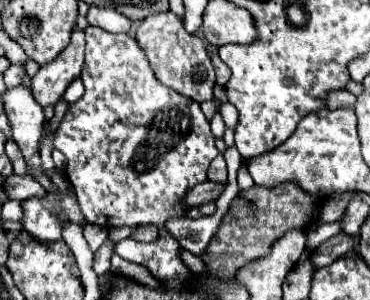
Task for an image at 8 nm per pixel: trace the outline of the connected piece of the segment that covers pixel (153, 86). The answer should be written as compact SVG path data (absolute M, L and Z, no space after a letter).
M88 26L88 28L86 28L86 62L84 62L84 66L82 66L82 82L84 82L84 88L86 88L84 96L82 96L78 102L74 102L74 104L68 106L64 118L60 120L58 128L52 132L50 138L52 138L52 146L66 156L66 174L68 174L68 180L72 182L72 186L74 186L74 190L76 190L78 204L80 204L80 208L84 210L84 218L86 218L88 222L92 222L92 224L102 226L102 228L112 228L112 226L140 226L140 224L154 224L154 226L158 226L158 230L160 230L158 240L154 240L154 242L150 242L150 244L146 244L146 242L136 242L136 240L122 240L122 242L118 242L118 246L116 246L116 248L118 248L118 250L116 250L118 256L122 256L122 258L128 260L128 262L146 266L146 268L150 270L150 274L156 276L156 278L160 278L160 280L168 280L168 278L188 280L188 278L192 276L192 272L190 272L190 268L188 268L188 266L182 262L182 258L180 258L182 246L180 246L178 240L166 230L164 224L166 224L170 218L182 218L182 216L186 216L186 212L190 210L190 206L186 206L186 202L184 202L186 192L188 192L190 188L194 188L196 184L200 184L200 182L206 180L206 172L208 172L210 162L220 154L218 148L214 146L214 136L212 136L212 132L210 132L210 122L208 122L206 116L202 114L198 102L192 102L192 98L184 98L184 94L176 94L176 90L166 88L164 84L158 82L158 78L152 74L152 68L148 66L148 58L146 58L146 54L144 54L144 50L140 50L140 44L138 44L132 36L128 36L128 34L112 34L112 32L106 32L106 30L96 28L96 26Z

